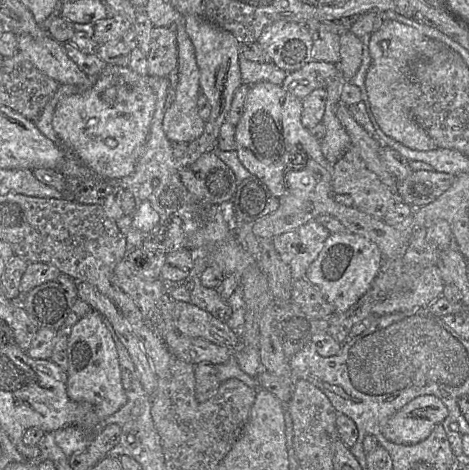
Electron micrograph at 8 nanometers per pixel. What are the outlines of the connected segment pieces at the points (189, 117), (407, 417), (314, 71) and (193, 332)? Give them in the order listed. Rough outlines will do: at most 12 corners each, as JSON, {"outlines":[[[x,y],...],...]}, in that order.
{"outlines":[[[185,30],[177,33],[175,97],[162,126],[172,142],[200,137],[205,121],[198,114],[199,70]],[[423,395],[390,417],[383,435],[396,444],[425,440],[447,416]],[[310,61],[287,74],[282,88],[299,99],[326,88],[338,66]],[[188,302],[174,305],[176,329],[228,348],[240,337],[226,321]]]}

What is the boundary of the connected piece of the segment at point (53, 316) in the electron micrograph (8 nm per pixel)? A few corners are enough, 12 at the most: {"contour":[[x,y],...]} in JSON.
{"contour":[[61,274],[17,302],[39,329],[65,325],[77,282]]}

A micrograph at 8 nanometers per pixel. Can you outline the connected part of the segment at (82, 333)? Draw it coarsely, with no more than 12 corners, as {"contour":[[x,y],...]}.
{"contour":[[91,310],[70,328],[67,395],[88,436],[127,402],[113,337]]}

